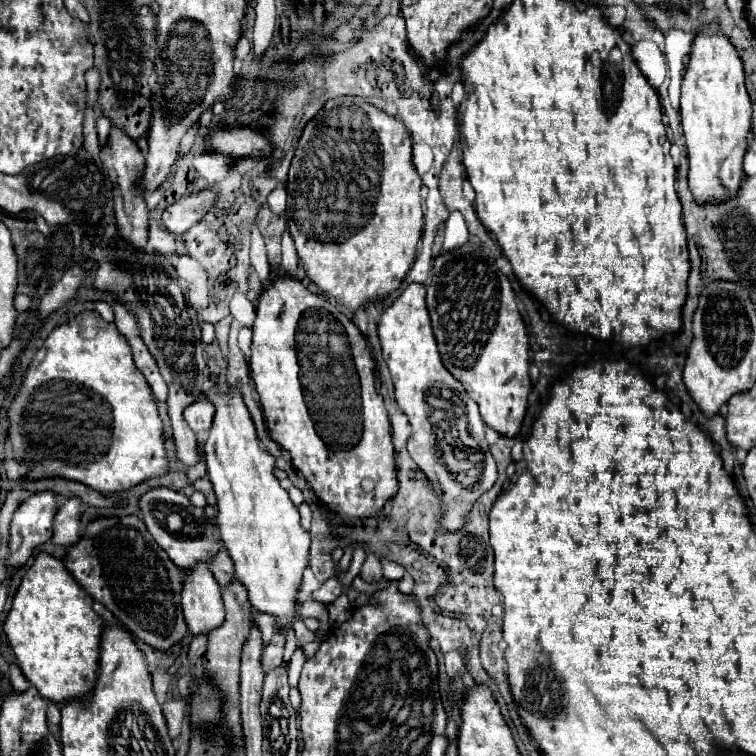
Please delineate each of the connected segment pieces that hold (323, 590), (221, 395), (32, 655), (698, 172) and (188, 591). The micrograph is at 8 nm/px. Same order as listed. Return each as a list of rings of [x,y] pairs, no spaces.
[[[329,578],[327,582],[323,582],[321,584],[321,588],[319,590],[315,590],[313,594],[311,594],[311,598],[313,600],[317,600],[317,602],[325,602],[325,604],[331,604],[331,602],[335,602],[337,598],[339,598],[339,594],[343,592],[343,586],[335,580],[335,578]]]
[[[217,382],[209,388],[205,394],[209,402],[215,406],[215,418],[213,426],[209,430],[207,442],[203,446],[205,452],[205,464],[209,470],[209,480],[217,494],[217,528],[221,532],[221,540],[225,544],[225,550],[229,552],[233,564],[235,564],[235,578],[245,584],[249,592],[249,602],[259,612],[269,612],[277,616],[277,628],[283,630],[285,624],[291,624],[297,616],[295,612],[295,600],[297,590],[301,586],[303,570],[307,568],[307,552],[309,552],[309,532],[305,532],[299,524],[299,512],[295,510],[289,494],[285,488],[281,488],[277,476],[275,476],[275,456],[271,456],[267,450],[261,448],[259,436],[253,424],[253,418],[243,402],[243,396],[235,388],[221,390]]]
[[[37,554],[33,566],[25,572],[15,596],[11,610],[5,618],[3,632],[15,652],[17,664],[27,678],[29,684],[37,688],[37,692],[55,702],[67,702],[71,698],[83,698],[91,692],[97,678],[97,662],[99,662],[99,640],[103,632],[103,618],[93,610],[93,598],[73,580],[65,564],[51,554]]]
[[[719,22],[705,24],[693,38],[689,64],[681,84],[681,126],[689,152],[689,188],[699,202],[723,202],[735,196],[743,178],[743,154],[751,136],[751,98],[745,88],[743,62],[733,42],[721,32]]]
[[[197,562],[191,568],[185,568],[181,604],[183,614],[193,634],[207,634],[225,620],[221,588],[215,582],[211,570],[205,562]]]

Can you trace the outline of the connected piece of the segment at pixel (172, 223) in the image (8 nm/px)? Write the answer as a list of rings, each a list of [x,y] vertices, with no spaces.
[[[213,192],[189,194],[177,200],[175,204],[171,204],[169,208],[165,208],[163,224],[171,234],[181,236],[193,224],[197,224],[209,212],[211,206],[213,206]]]

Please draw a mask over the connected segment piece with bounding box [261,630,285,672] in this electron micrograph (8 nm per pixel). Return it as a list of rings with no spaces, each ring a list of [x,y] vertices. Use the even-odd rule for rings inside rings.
[[[275,632],[273,640],[269,642],[269,646],[265,648],[263,652],[263,664],[265,664],[265,672],[269,668],[275,668],[275,666],[281,666],[283,664],[283,646],[285,646],[285,634],[283,632]]]

